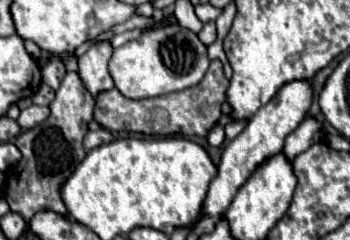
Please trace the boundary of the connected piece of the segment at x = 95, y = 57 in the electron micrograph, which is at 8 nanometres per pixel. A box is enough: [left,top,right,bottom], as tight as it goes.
[78,41,114,95]

